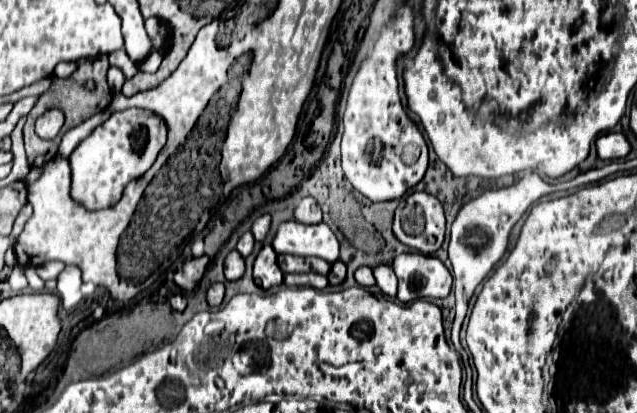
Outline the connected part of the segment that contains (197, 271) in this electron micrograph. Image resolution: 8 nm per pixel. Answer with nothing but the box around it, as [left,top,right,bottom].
[175,256,209,292]

